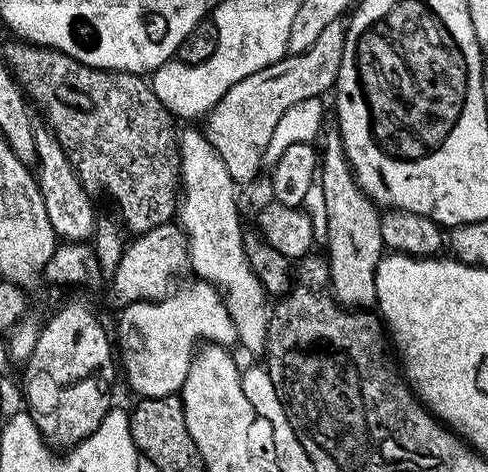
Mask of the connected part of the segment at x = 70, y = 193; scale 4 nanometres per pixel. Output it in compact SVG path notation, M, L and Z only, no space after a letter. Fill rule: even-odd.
M47 128L35 131L35 160L39 191L45 200L45 212L49 216L49 224L53 224L56 235L63 240L74 240L86 243L94 235L97 213L87 199L88 191L79 181L75 165L62 150L61 144Z

